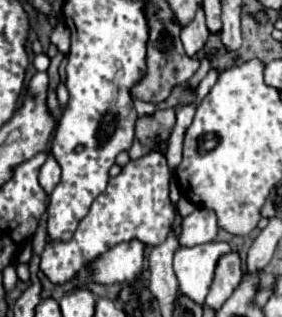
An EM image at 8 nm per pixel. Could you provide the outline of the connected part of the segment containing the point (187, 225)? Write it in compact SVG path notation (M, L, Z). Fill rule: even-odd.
M196 208L190 216L182 218L182 246L198 246L206 242L214 242L218 236L218 218L212 210Z

